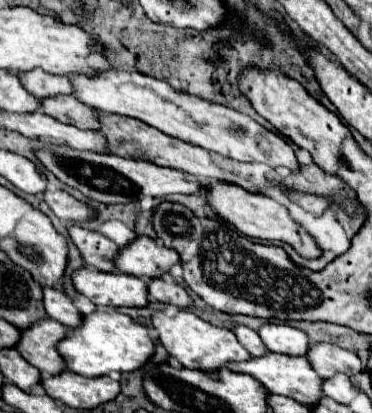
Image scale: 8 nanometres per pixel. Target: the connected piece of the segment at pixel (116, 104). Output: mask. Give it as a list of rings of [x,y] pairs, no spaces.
[[[107,69],[99,73],[99,77],[71,77],[75,85],[75,97],[85,105],[91,105],[103,113],[117,113],[125,117],[139,119],[169,137],[181,139],[185,143],[203,147],[207,151],[219,153],[223,157],[241,161],[241,163],[267,163],[269,167],[287,167],[291,171],[299,171],[299,161],[291,149],[291,145],[279,137],[277,133],[265,129],[249,115],[239,113],[221,103],[211,103],[201,97],[177,91],[169,87],[169,83],[151,79],[141,73],[125,73],[117,69]]]

